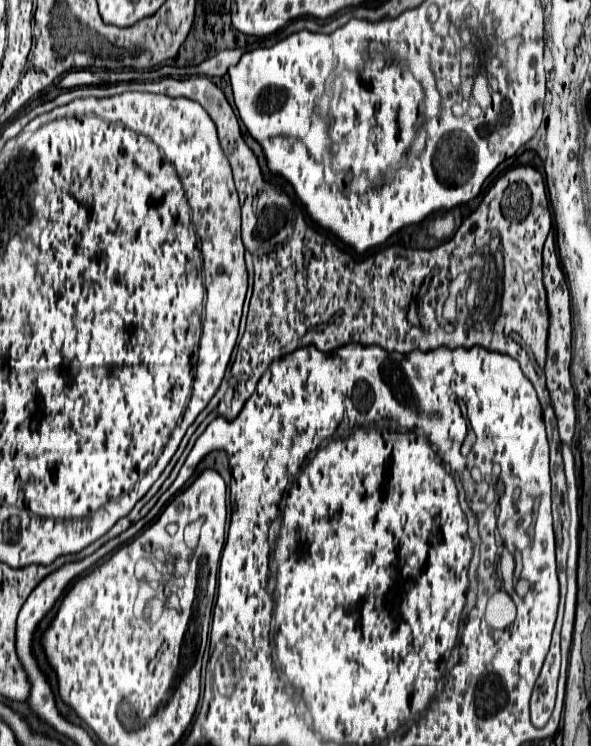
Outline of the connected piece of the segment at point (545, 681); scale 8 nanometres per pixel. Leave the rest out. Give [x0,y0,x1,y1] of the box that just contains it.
[530,580,567,727]

